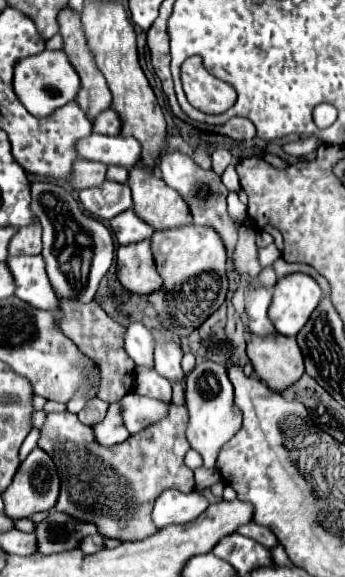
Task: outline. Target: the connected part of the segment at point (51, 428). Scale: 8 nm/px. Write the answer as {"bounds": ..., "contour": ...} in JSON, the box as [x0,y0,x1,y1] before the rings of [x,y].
{"bounds":[38,405,194,543],"contour":[[[170,405],[170,411],[162,421],[130,435],[124,443],[102,447],[94,441],[94,429],[80,423],[74,413],[48,413],[46,423],[40,429],[38,447],[52,457],[62,481],[54,509],[78,517],[78,521],[98,525],[102,537],[112,537],[122,543],[154,535],[158,529],[152,523],[150,513],[158,493],[170,487],[184,493],[194,491],[194,473],[184,465],[184,455],[190,449],[190,443],[186,441],[186,421],[186,407]]]}

